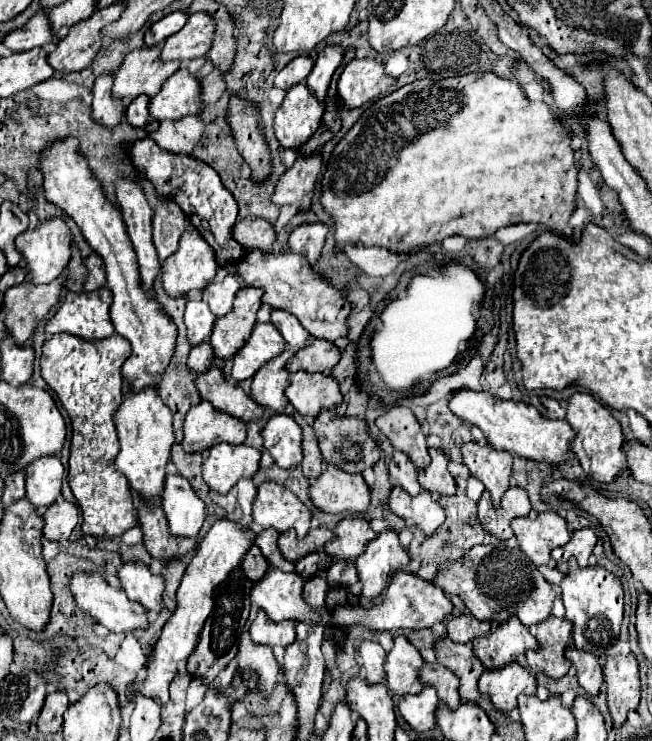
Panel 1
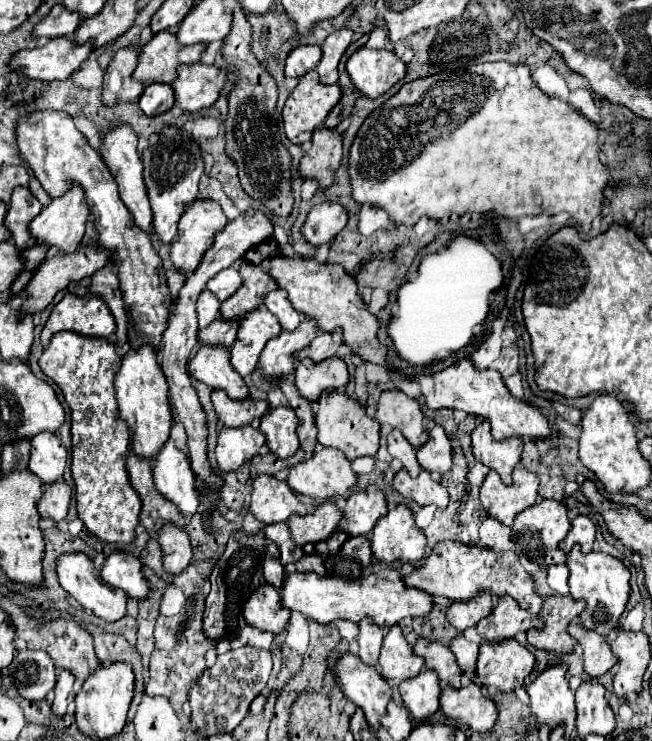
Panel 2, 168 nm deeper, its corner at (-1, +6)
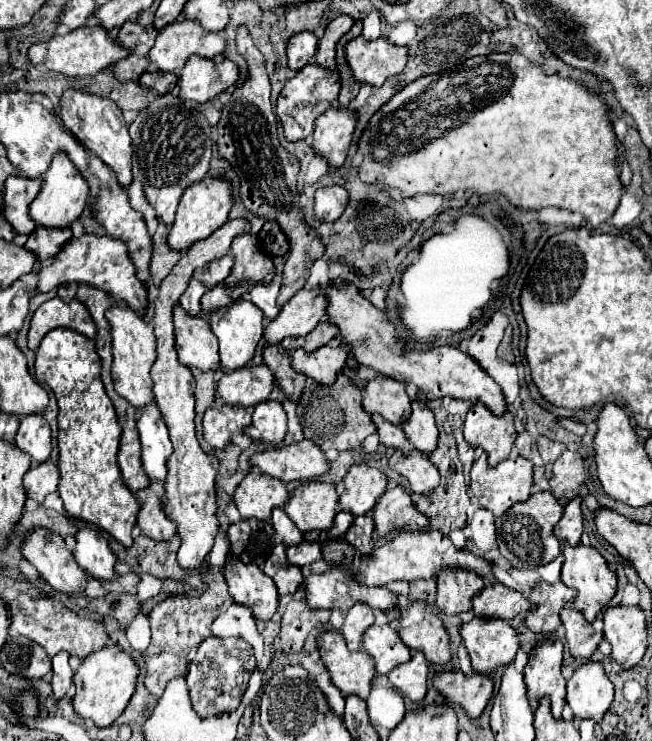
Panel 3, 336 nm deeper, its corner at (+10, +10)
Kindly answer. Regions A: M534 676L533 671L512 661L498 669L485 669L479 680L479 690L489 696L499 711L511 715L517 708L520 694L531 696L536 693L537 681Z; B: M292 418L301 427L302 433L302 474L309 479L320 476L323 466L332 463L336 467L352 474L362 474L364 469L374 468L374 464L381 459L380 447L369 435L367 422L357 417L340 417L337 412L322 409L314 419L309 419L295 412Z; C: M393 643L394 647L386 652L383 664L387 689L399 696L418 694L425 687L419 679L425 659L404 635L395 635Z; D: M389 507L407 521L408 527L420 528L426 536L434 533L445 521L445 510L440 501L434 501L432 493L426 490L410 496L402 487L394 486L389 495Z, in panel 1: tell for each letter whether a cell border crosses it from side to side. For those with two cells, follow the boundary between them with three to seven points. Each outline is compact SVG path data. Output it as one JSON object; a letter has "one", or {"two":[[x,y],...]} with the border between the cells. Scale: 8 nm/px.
{"A":"one","B":{"two":[[312,419],[313,433],[317,438],[322,458],[326,462]]},"C":"one","D":"one"}

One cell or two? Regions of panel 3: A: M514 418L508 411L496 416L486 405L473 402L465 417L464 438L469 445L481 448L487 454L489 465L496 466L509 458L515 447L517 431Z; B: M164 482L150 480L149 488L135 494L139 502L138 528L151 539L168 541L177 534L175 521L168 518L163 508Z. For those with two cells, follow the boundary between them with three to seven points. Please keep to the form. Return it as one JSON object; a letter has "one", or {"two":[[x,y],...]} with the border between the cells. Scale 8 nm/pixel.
{"A":"one","B":"one"}

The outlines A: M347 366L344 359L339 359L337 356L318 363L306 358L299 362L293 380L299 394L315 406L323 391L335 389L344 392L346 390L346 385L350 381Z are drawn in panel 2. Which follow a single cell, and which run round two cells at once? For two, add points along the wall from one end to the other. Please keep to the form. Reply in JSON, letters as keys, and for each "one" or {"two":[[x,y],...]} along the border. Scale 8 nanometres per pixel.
{"A":"one"}

